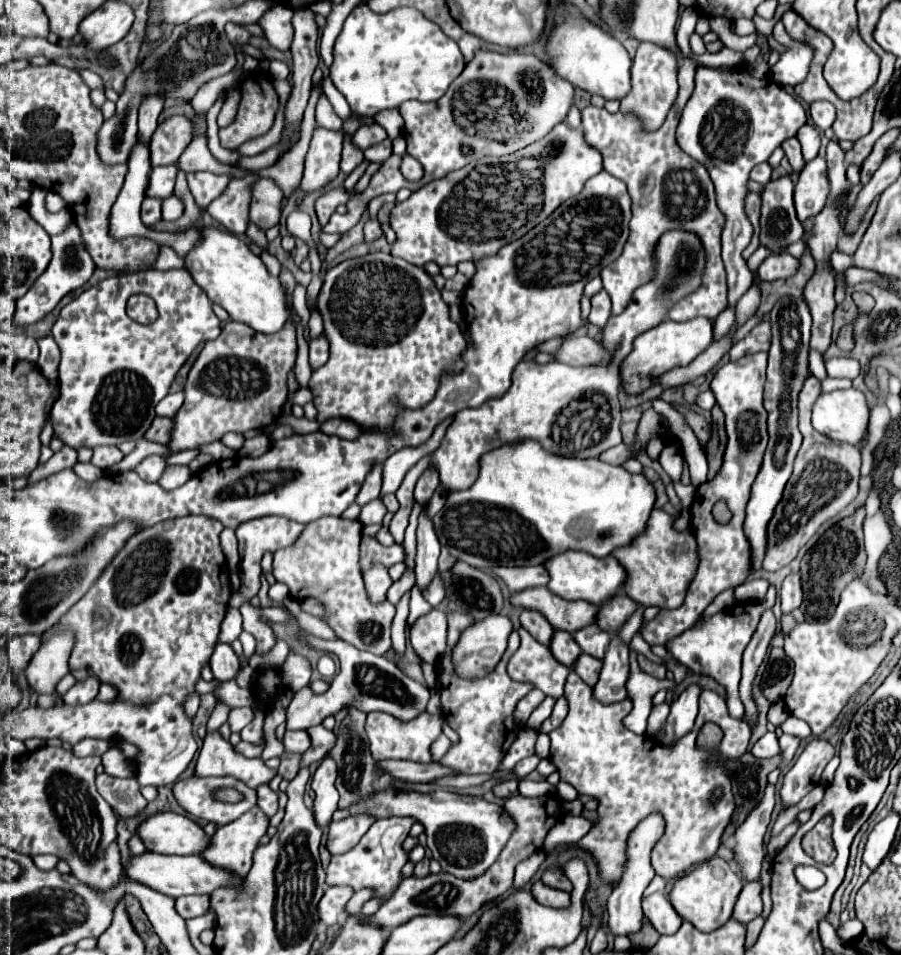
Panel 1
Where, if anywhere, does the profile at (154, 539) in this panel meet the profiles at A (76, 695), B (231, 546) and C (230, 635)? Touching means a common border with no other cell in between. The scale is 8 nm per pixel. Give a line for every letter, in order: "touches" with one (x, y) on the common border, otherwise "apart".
A: touches (97, 676)
B: touches (221, 548)
C: touches (221, 623)

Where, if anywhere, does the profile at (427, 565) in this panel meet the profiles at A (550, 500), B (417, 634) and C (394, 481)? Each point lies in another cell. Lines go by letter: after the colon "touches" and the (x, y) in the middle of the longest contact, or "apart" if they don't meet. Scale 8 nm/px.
A: touches (435, 532)
B: apart
C: apart

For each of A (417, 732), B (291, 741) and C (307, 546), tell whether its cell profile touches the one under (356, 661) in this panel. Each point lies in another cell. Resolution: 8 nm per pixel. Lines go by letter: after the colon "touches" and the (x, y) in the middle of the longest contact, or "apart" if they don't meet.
A: touches (395, 717)
B: touches (296, 729)
C: touches (358, 648)

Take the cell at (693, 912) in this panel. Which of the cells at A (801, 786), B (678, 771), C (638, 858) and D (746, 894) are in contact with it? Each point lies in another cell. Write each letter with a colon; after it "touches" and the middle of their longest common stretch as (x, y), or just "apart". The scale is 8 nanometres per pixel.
A: apart
B: touches (695, 865)
C: apart
D: touches (737, 899)

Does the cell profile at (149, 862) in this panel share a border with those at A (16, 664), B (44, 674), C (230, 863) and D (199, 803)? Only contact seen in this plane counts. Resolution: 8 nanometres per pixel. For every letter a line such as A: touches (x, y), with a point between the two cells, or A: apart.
A: apart
B: apart
C: touches (220, 867)
D: apart

